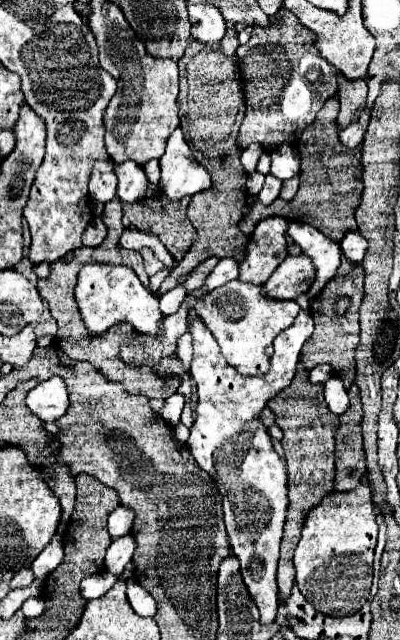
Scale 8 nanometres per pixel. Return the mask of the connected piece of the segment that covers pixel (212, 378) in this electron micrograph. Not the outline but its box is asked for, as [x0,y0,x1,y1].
[187,309,313,623]

